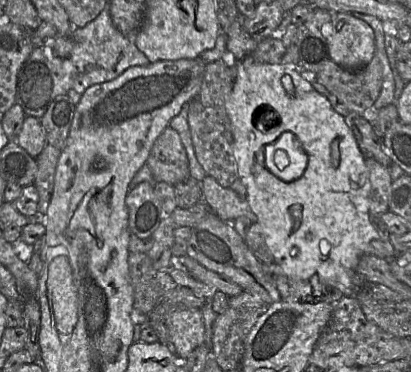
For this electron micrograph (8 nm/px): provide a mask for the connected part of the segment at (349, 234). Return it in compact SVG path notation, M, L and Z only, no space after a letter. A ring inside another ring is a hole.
M250 54L245 56L242 60L239 60L239 62L237 63L237 72L233 88L226 100L226 110L230 119L232 129L233 154L238 167L238 175L241 182L245 185L247 191L246 200L252 212L256 215L256 222L261 227L265 242L274 257L274 262L282 268L284 273L295 280L309 280L312 276L317 275L319 281L324 287L337 289L341 291L344 296L354 297L364 282L356 272L356 267L358 265L359 259L363 254L365 254L365 246L373 239L378 239L378 230L374 226L374 223L371 221L369 213L369 171L365 163L365 155L361 151L352 130L346 124L344 117L335 112L329 100L325 96L318 93L314 89L312 84L300 75L300 73L296 70L297 67L300 67L300 65L260 63L257 62ZM285 75L289 75L292 78L295 87L294 95L289 95L282 85L282 78ZM267 113L273 115L271 116L271 118L273 118L274 121L268 121L266 127L263 128L262 126L264 126L265 124L262 123L262 118ZM284 132L292 132L296 136L308 157L307 167L303 175L299 179L292 182L282 181L280 178L271 173L265 167L265 165L261 165L257 161L257 153L260 150L263 150L266 145L274 143ZM295 204L301 207L302 217L300 221L295 220L295 218L289 211L290 207ZM293 247L297 247L299 249L299 254L297 256L292 256L290 253L291 248Z

